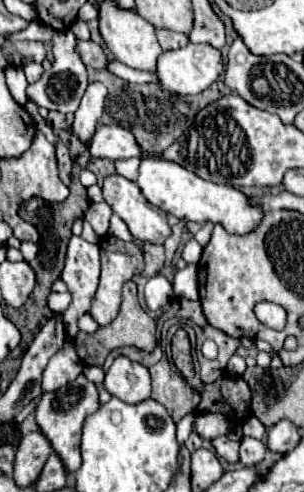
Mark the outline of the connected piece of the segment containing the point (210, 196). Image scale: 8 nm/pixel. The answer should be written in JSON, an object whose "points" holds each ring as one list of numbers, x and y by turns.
{"points":[[142,159,136,183,152,205,184,221,196,221,196,223,210,221,222,225,228,233,244,235,256,229,256,225,260,225,260,221,264,219,264,211,258,205,252,205,250,197,240,189,232,185,218,185,212,181,204,181,196,173,166,159]]}

